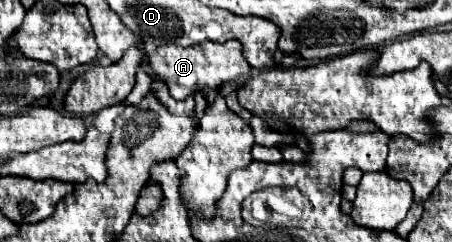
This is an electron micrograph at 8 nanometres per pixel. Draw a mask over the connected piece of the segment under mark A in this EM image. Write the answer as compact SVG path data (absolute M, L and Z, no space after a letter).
M239 41L225 43L201 43L193 47L177 47L177 45L161 45L149 55L151 69L163 77L171 95L177 101L183 101L187 95L203 89L217 89L221 83L243 77L251 71L249 63L243 57L243 47Z

